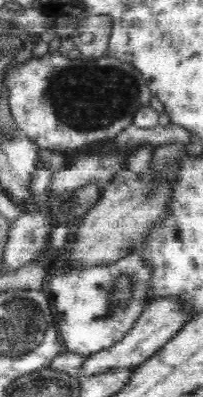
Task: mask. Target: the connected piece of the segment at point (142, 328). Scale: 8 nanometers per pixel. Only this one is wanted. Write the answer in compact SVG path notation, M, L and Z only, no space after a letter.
M166 300L149 303L137 318L129 333L121 341L115 343L114 346L109 347L109 349L101 350L88 356L80 365L81 371L86 373L87 377L91 377L91 375L105 373L105 371L111 369L138 368L145 359L149 359L149 356L157 353L186 324L184 317L184 310L181 310L181 307L173 301Z

